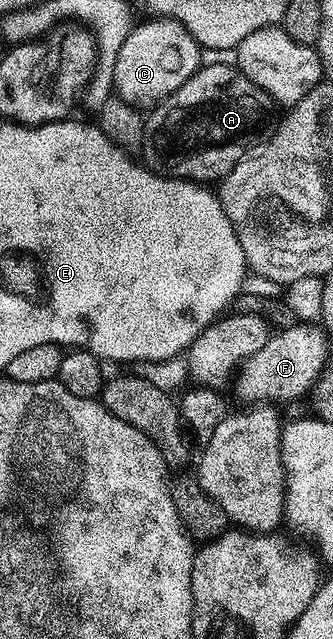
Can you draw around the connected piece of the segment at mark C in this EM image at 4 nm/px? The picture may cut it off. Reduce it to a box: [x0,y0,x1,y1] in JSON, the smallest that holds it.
[112,18,202,110]

